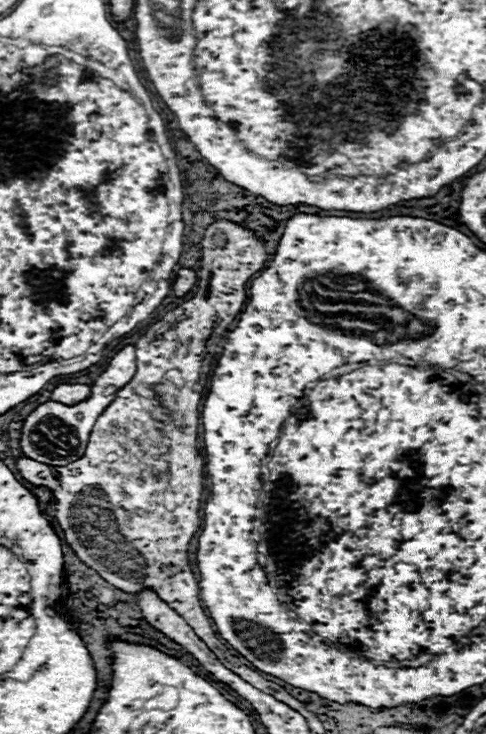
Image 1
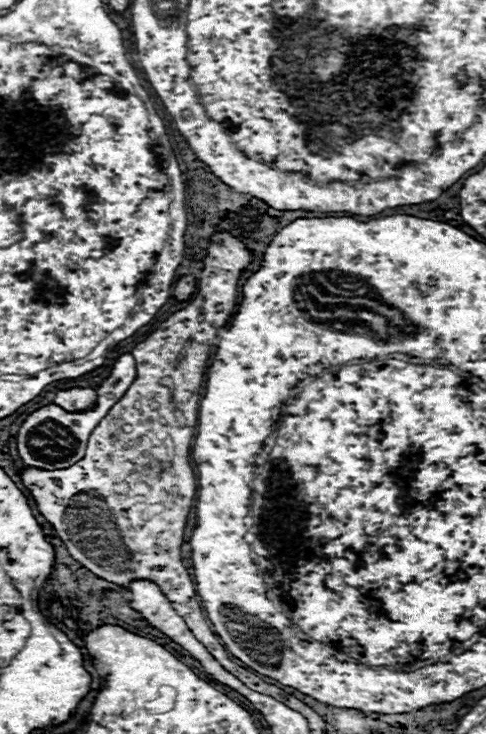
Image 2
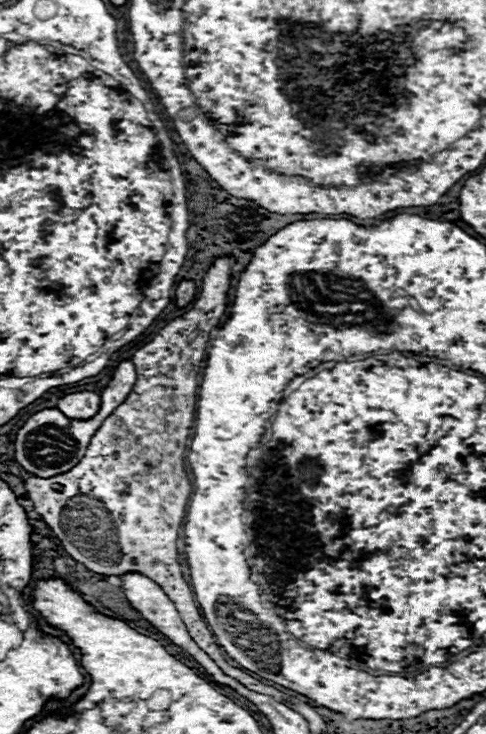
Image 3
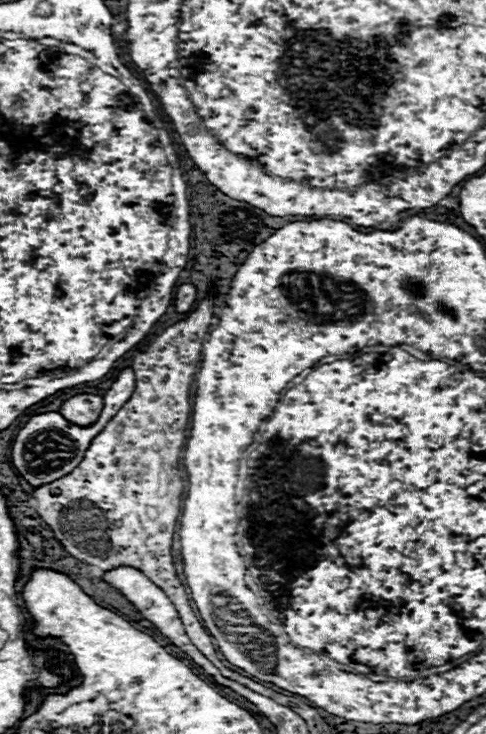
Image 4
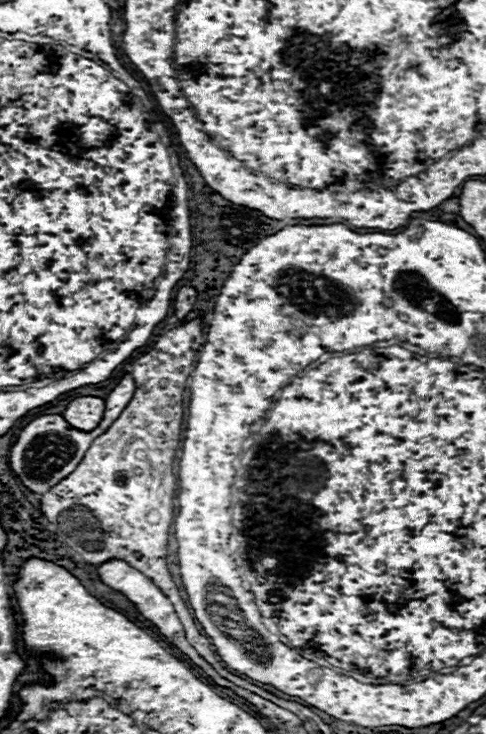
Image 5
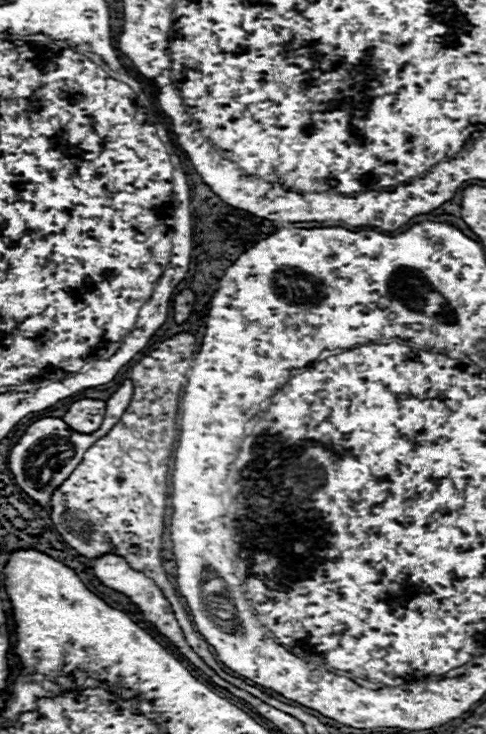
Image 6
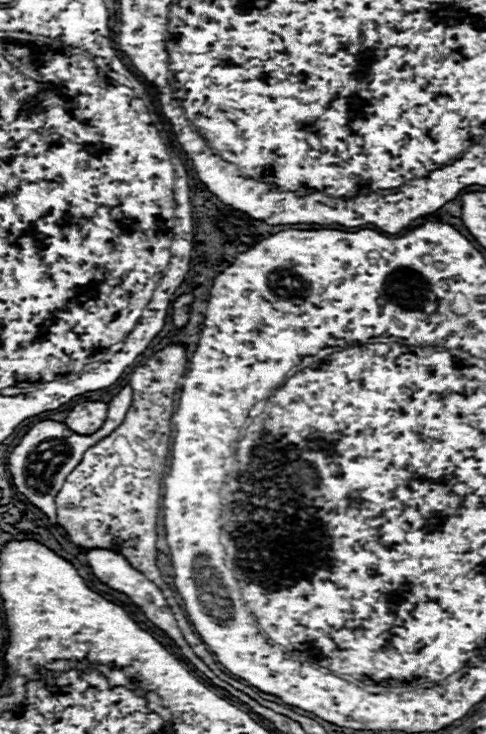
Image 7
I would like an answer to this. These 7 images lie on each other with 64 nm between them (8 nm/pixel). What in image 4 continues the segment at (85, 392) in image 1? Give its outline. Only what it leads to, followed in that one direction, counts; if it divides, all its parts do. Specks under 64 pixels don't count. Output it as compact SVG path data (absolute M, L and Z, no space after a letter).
M76 394L62 402L60 414L64 414L68 422L74 422L78 426L90 426L102 412L102 404L102 396Z

